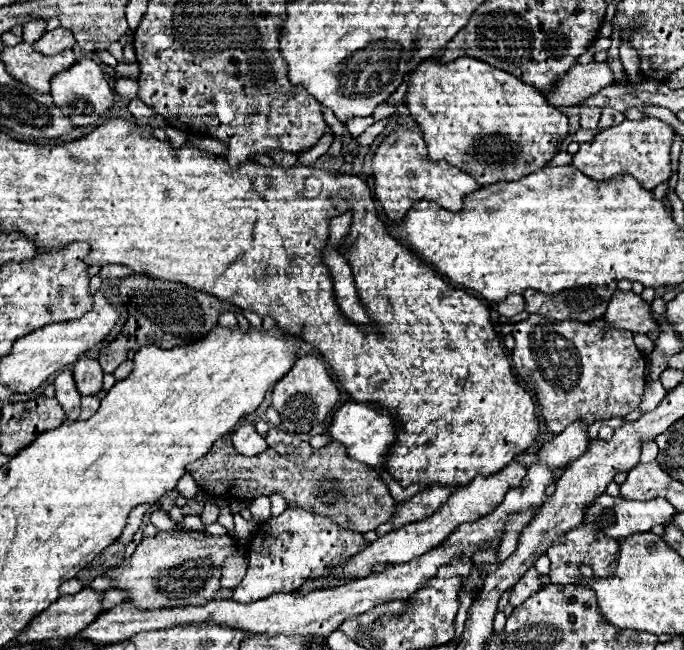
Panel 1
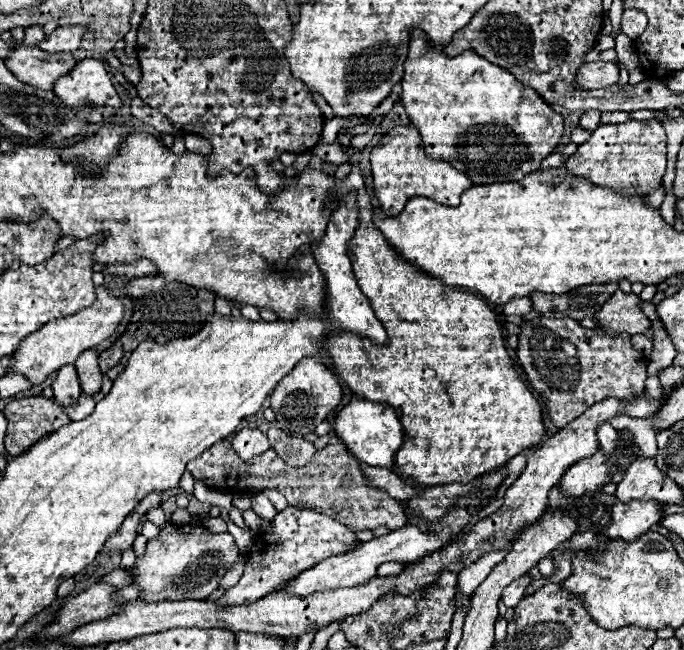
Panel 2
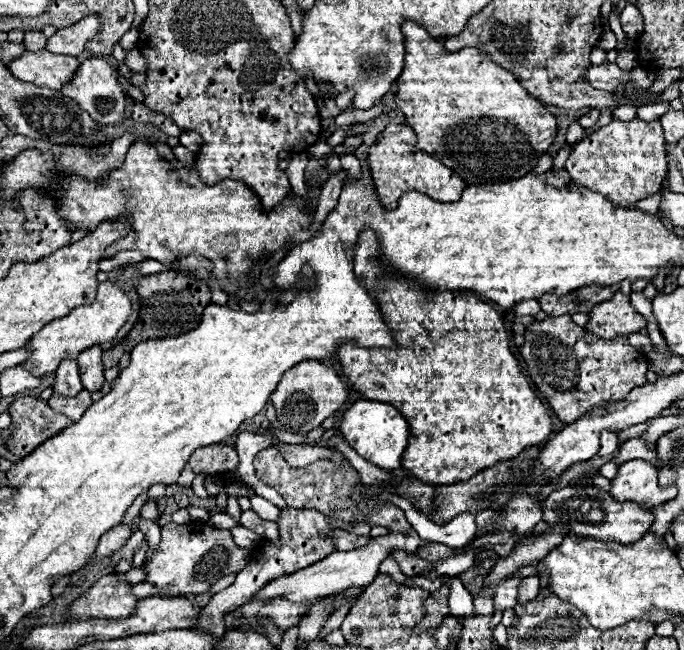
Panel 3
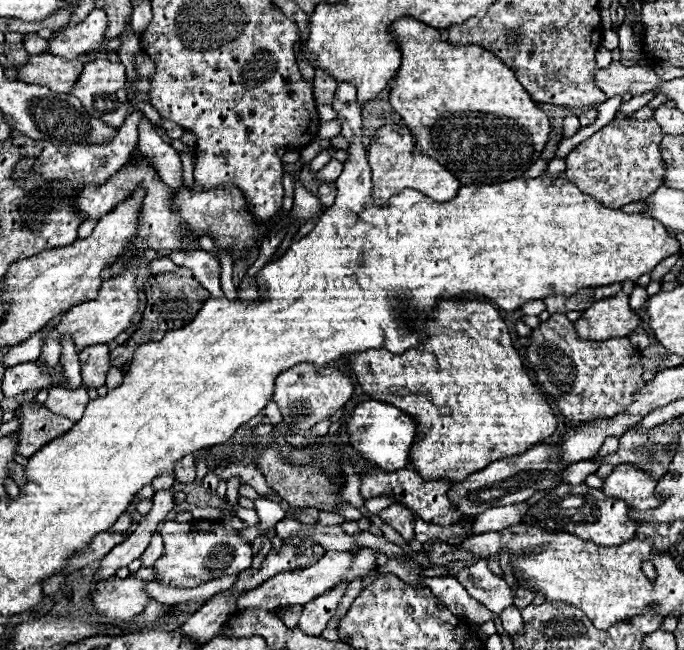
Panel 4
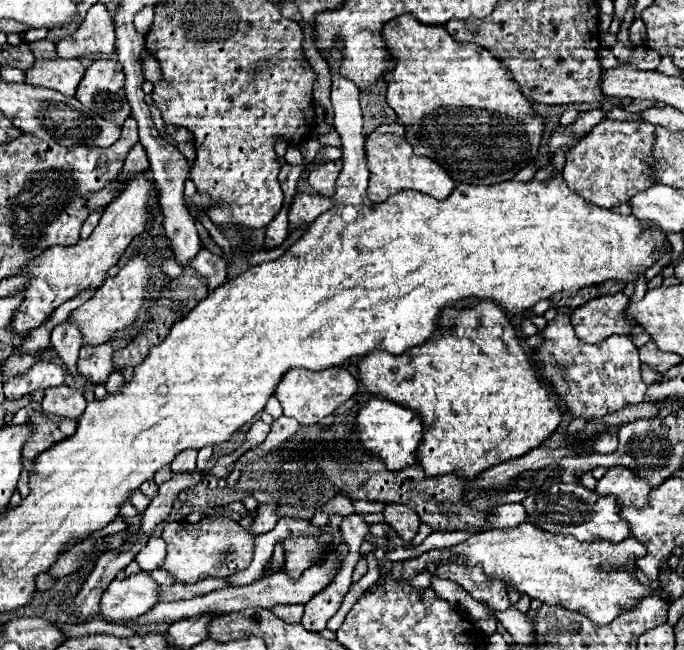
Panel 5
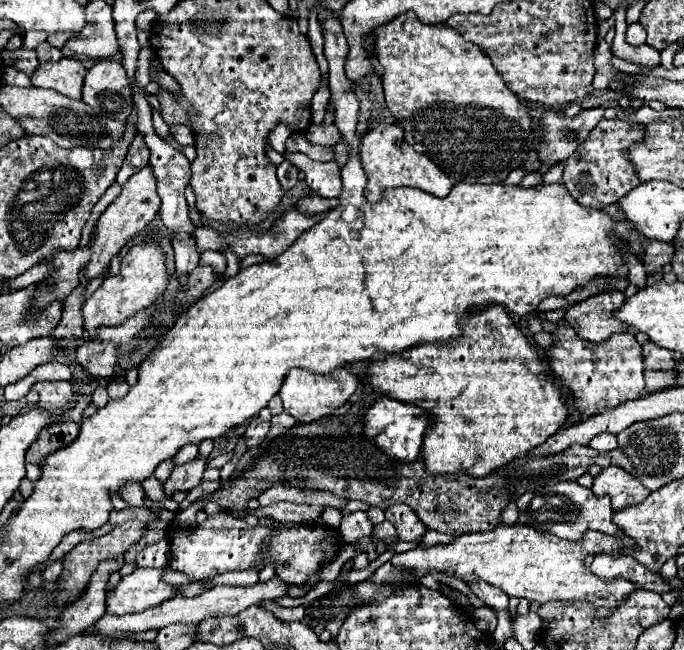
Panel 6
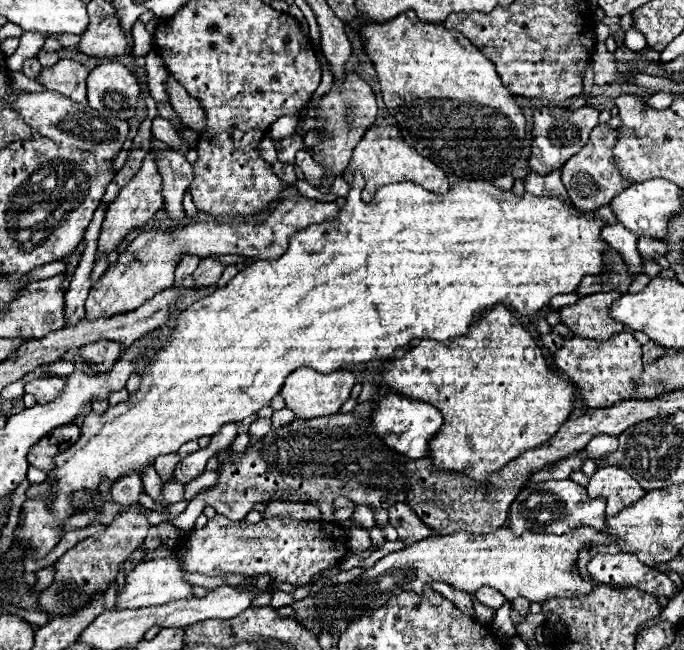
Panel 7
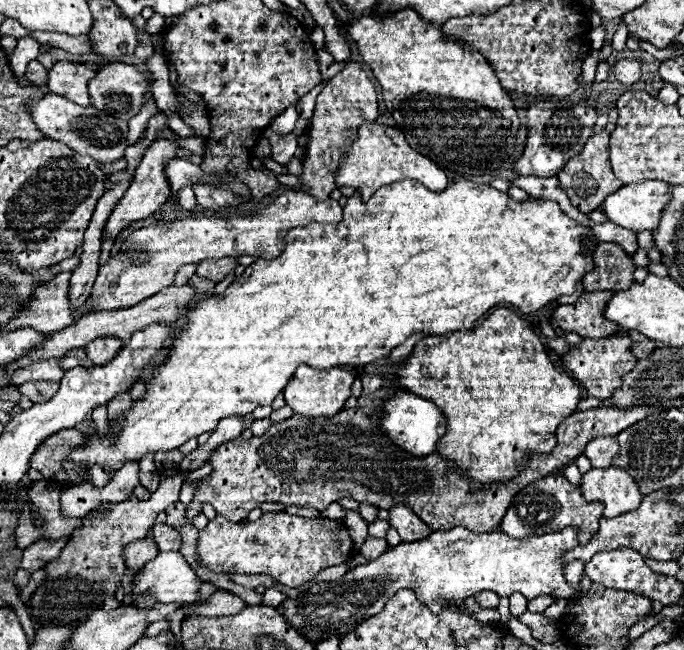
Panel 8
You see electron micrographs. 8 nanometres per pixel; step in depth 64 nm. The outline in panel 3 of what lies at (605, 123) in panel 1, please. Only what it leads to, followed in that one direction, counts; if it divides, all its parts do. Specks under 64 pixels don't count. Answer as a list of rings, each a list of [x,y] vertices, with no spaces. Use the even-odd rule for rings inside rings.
[[[618,106],[612,110],[613,120],[630,121],[636,116],[636,106]]]

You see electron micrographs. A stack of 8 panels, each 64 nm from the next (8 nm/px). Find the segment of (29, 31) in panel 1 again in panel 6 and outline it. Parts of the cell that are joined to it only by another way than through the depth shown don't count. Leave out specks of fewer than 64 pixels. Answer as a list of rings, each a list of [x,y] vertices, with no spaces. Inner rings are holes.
[[[42,42],[36,46],[36,54],[40,62],[58,62],[62,58],[62,52],[54,46],[50,46],[48,42]]]

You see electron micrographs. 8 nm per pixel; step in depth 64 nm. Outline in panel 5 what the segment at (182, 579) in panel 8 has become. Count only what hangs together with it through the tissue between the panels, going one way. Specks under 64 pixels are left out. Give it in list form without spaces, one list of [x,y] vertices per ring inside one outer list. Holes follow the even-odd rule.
[[[148,572],[132,574],[124,580],[112,580],[102,592],[100,614],[106,620],[134,620],[158,602],[158,584]]]

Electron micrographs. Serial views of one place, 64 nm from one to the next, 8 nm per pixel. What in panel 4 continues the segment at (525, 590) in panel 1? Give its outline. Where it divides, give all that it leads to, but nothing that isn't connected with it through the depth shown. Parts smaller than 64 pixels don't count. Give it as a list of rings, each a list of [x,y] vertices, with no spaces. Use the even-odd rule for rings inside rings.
[[[478,560],[476,564],[460,570],[454,576],[460,580],[460,584],[468,590],[472,598],[476,598],[480,604],[484,604],[496,614],[514,604],[512,588],[506,584],[504,578],[498,578],[490,572],[486,560]]]

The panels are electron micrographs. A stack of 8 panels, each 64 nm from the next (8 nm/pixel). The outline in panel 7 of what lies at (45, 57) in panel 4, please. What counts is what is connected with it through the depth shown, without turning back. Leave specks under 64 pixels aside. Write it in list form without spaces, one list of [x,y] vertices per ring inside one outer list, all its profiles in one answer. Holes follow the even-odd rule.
[[[66,58],[66,60],[56,62],[54,66],[44,66],[38,76],[38,82],[46,90],[56,90],[74,102],[86,104],[88,74],[90,70],[84,68],[80,62]]]

